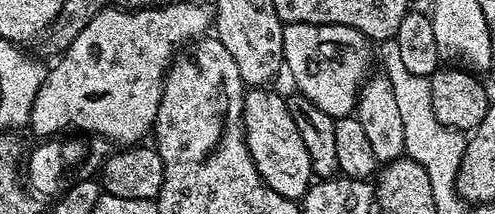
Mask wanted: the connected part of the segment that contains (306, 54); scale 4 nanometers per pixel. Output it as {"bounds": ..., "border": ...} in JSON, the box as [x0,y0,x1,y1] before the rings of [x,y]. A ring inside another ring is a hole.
{"bounds":[284,25,370,118],"border":[[[284,25],[284,68],[296,83],[295,91],[310,98],[318,110],[333,118],[351,116],[356,111],[360,89],[369,75],[368,47],[370,44],[366,37],[350,26]]]}

